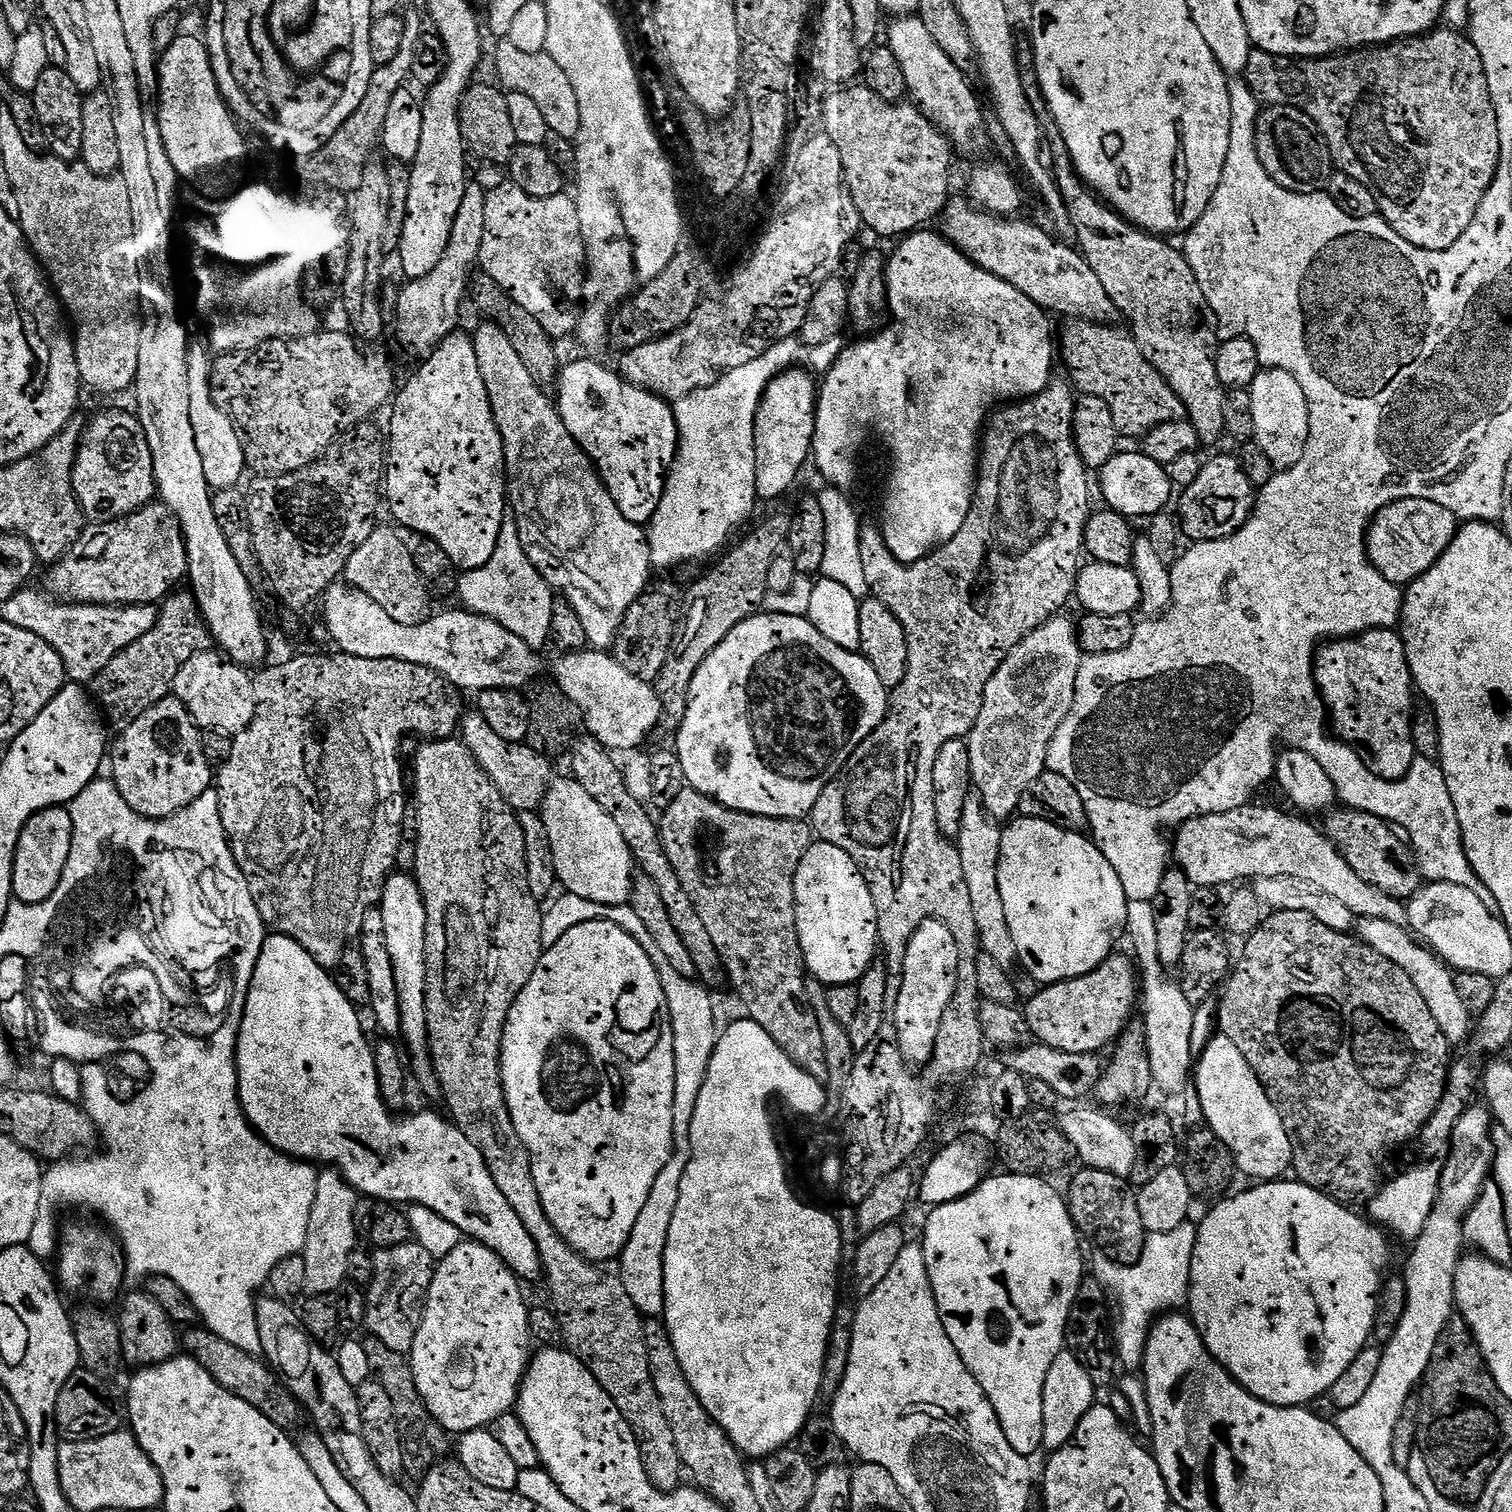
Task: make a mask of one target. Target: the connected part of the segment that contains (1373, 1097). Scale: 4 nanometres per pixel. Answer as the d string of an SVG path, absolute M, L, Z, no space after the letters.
M1298 910L1272 912L1265 915L1262 926L1254 930L1252 936L1243 941L1244 953L1240 961L1235 961L1230 975L1223 985L1222 995L1218 1003L1218 1028L1250 1062L1250 1070L1260 1079L1260 1085L1266 1090L1270 1102L1278 1110L1282 1118L1282 1126L1286 1126L1286 1134L1292 1147L1291 1171L1301 1184L1310 1186L1322 1194L1326 1194L1334 1202L1346 1204L1353 1210L1363 1209L1380 1193L1386 1183L1384 1163L1388 1160L1387 1148L1395 1144L1408 1144L1419 1137L1426 1122L1438 1110L1444 1097L1444 1087L1448 1084L1450 1067L1450 1045L1442 1034L1438 1022L1434 1022L1434 1014L1430 1014L1430 1006L1426 1006L1426 998L1418 994L1418 986L1410 982L1410 974L1402 970L1402 966L1394 966L1390 958L1382 958L1378 950L1374 950L1355 935L1330 930L1330 926L1322 926L1318 918L1310 914L1302 914Z

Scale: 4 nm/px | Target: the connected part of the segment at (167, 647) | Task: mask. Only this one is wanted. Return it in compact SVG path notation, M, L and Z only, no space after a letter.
M173 591L164 597L156 613L155 626L146 630L146 634L142 634L142 638L138 638L138 642L126 646L126 650L122 650L114 658L110 658L108 665L90 682L91 699L98 705L103 719L109 725L112 723L116 730L129 728L142 713L150 710L150 706L166 699L172 692L172 683L178 670L182 670L182 666L186 662L190 662L190 658L194 658L194 654L209 651L210 633L207 624L201 617L196 597L192 595L191 591L180 591Z

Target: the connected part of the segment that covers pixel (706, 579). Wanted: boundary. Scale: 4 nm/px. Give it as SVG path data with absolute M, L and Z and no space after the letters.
M772 516L765 524L760 524L737 548L732 549L728 556L722 560L717 559L712 569L697 582L692 588L692 609L688 612L688 621L683 621L682 631L673 647L672 655L669 656L666 666L660 671L660 677L654 682L656 692L660 695L660 707L665 717L673 716L676 722L684 719L684 711L688 709L688 695L690 694L690 682L694 682L694 674L698 674L698 666L706 662L710 653L719 646L746 618L757 615L765 607L764 599L769 599L768 575L770 566L781 555L780 548L789 543L792 534L792 516Z

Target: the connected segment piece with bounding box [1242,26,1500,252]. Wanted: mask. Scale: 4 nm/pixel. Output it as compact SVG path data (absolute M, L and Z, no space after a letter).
M1440 26L1425 35L1410 36L1407 40L1394 40L1391 44L1369 46L1349 51L1347 54L1319 58L1275 56L1266 50L1256 48L1250 54L1250 62L1246 64L1242 78L1248 83L1254 98L1260 105L1290 106L1308 115L1316 123L1318 130L1322 130L1330 146L1333 165L1350 178L1362 182L1366 190L1374 193L1379 215L1399 236L1406 238L1406 242L1422 250L1441 252L1454 246L1454 242L1458 242L1458 238L1466 234L1466 226L1474 222L1474 214L1478 214L1478 206L1482 206L1482 198L1486 198L1486 190L1490 190L1500 165L1500 139L1498 138L1498 114L1490 98L1490 86L1486 82L1482 54L1478 54L1474 42L1467 35L1454 32L1447 26Z

